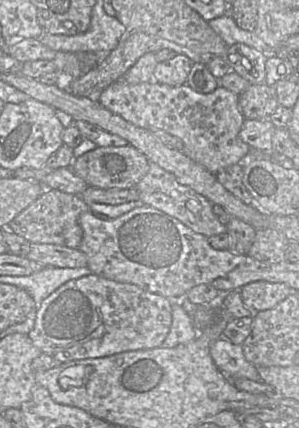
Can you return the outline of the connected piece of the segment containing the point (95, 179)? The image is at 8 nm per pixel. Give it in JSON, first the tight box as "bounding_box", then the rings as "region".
{"bounding_box":[68,140,150,189],"region":[[[82,140],[73,148],[73,161],[68,168],[87,186],[130,189],[141,180],[149,166],[150,161],[146,156],[132,146],[98,146],[89,140]]]}

